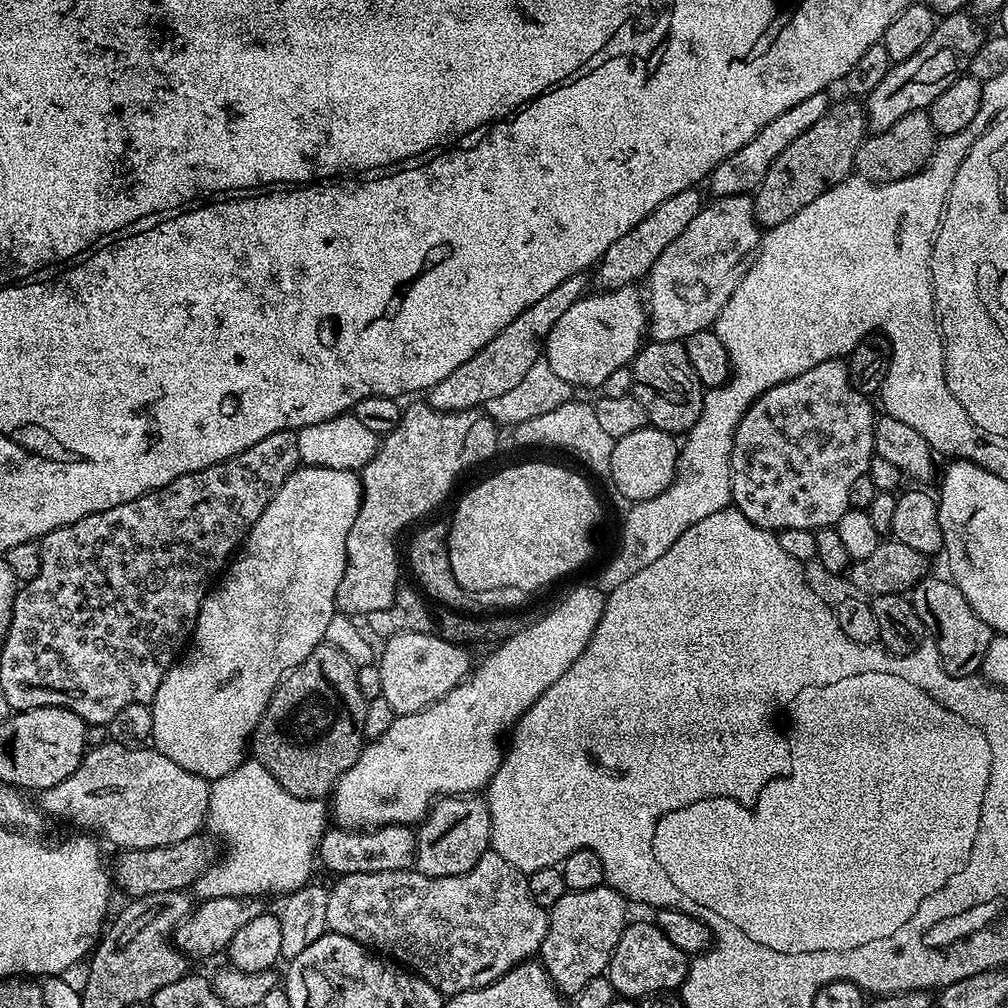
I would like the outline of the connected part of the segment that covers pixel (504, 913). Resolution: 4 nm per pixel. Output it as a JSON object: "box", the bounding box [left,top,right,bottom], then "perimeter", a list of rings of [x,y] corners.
{"box":[326,850,549,998],"perimeter":[[[491,850],[484,852],[482,858],[478,858],[476,865],[470,870],[466,870],[466,874],[458,874],[457,876],[427,876],[415,870],[407,872],[386,870],[382,874],[362,874],[359,872],[358,874],[341,876],[335,882],[336,885],[331,885],[328,888],[328,897],[326,898],[327,931],[354,938],[358,943],[365,944],[370,950],[375,950],[377,953],[391,958],[407,971],[414,972],[426,982],[430,982],[430,986],[438,989],[441,996],[445,998],[457,996],[475,988],[485,988],[490,982],[502,978],[502,974],[506,974],[511,968],[531,961],[539,953],[542,942],[546,938],[549,909],[538,906],[538,902],[534,902],[534,898],[530,898],[527,875],[519,872],[514,866],[510,866],[510,862],[506,862],[506,858],[502,858]]]}

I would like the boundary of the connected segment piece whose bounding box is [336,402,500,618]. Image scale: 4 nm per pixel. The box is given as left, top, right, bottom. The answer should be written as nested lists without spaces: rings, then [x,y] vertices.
[[[427,402],[412,404],[409,408],[407,405],[403,409],[398,426],[381,439],[380,449],[374,454],[374,458],[370,458],[360,476],[360,509],[346,538],[346,570],[336,591],[336,606],[341,613],[351,618],[366,618],[374,610],[386,610],[386,606],[394,602],[396,590],[402,584],[402,556],[401,553],[400,556],[396,553],[396,539],[399,538],[400,531],[410,527],[415,520],[423,521],[427,512],[434,511],[447,498],[456,479],[471,464],[480,464],[495,454],[496,443],[500,440],[496,431],[496,421],[484,410],[443,412],[434,410]]]

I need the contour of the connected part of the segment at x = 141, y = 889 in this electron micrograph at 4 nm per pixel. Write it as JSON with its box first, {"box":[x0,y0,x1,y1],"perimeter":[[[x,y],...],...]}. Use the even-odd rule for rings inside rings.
{"box":[110,834,218,898],"perimeter":[[[197,834],[170,846],[130,848],[121,851],[120,857],[110,864],[110,877],[113,885],[119,891],[121,888],[128,898],[163,892],[183,892],[191,889],[199,876],[212,867],[216,858],[216,853],[213,852],[215,846],[218,846],[215,839]]]}

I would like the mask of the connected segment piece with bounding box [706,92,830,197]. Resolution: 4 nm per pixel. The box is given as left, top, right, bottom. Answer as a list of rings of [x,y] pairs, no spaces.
[[[819,92],[810,94],[810,98],[798,102],[798,106],[790,106],[790,110],[786,110],[786,114],[778,114],[778,118],[774,118],[774,122],[770,122],[765,128],[758,130],[758,134],[754,134],[754,138],[750,138],[750,142],[746,142],[746,146],[742,146],[742,150],[734,150],[734,154],[730,154],[730,158],[726,158],[712,171],[712,175],[706,181],[707,187],[712,187],[711,195],[713,197],[746,196],[755,193],[762,178],[766,178],[766,170],[770,170],[770,166],[774,166],[774,158],[778,158],[778,154],[782,154],[782,150],[786,150],[786,146],[790,146],[790,142],[794,142],[794,138],[798,138],[798,134],[810,130],[810,126],[814,126],[814,122],[818,122],[818,118],[822,118],[822,114],[826,114],[829,103],[829,93]]]

